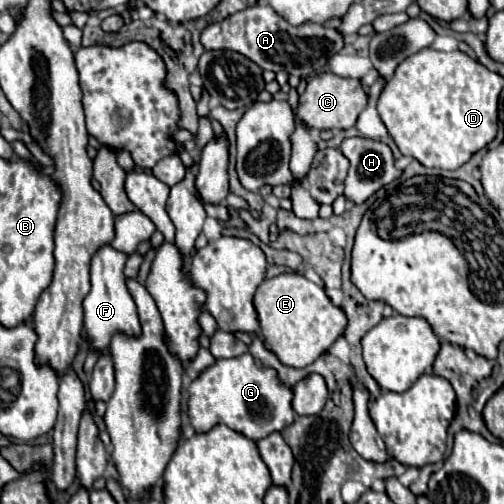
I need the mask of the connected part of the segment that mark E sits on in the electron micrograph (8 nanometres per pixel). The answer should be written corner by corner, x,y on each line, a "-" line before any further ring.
298,272
266,278
256,288
254,306
260,320
262,340
284,366
294,368
304,368
312,364
320,354
324,354
332,346
332,342
338,336
342,336
348,324
346,314
330,302
324,288
310,282

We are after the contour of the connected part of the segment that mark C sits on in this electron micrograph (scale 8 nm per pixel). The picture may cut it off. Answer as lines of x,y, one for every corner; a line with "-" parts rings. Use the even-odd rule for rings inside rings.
322,72
316,74
304,94
300,94
300,102
296,108
296,122
304,124
306,128
316,128
316,130
344,130
344,128
352,128
356,124
358,114
366,108
368,104
368,96
360,84
360,80
352,80
352,78
340,78
332,72

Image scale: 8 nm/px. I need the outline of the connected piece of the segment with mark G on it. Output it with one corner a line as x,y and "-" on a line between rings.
246,352
236,358
216,360
214,366
200,374
200,378
190,382
186,416
196,432
208,432
216,424
226,424
250,440
260,440
294,420
290,402
292,392
280,384
276,372
272,368
260,368
260,364

